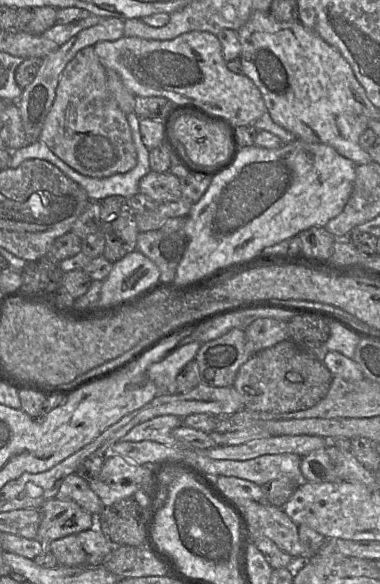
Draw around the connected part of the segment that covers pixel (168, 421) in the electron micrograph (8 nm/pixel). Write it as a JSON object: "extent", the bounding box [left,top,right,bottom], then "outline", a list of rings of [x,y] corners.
{"extent":[121,415,182,447],"outline":[[[163,415],[152,418],[146,422],[136,425],[121,441],[154,441],[169,447],[182,447],[172,436],[172,431],[181,426],[182,419],[175,415]]]}

